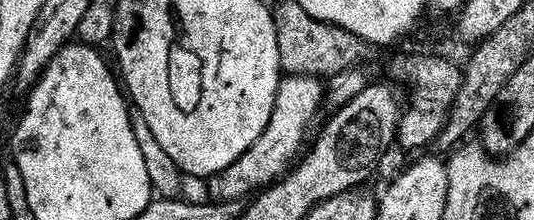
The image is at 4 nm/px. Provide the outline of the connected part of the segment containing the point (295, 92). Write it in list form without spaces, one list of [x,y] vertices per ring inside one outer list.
[[[286,76],[279,87],[275,111],[271,115],[271,123],[265,134],[216,178],[215,184],[225,196],[222,198],[226,202],[244,202],[245,197],[252,198],[282,180],[290,172],[289,161],[298,160],[296,157],[300,155],[301,148],[309,137],[309,128],[312,127],[313,120],[320,115],[321,105],[323,109],[326,101],[326,86],[318,78]]]

